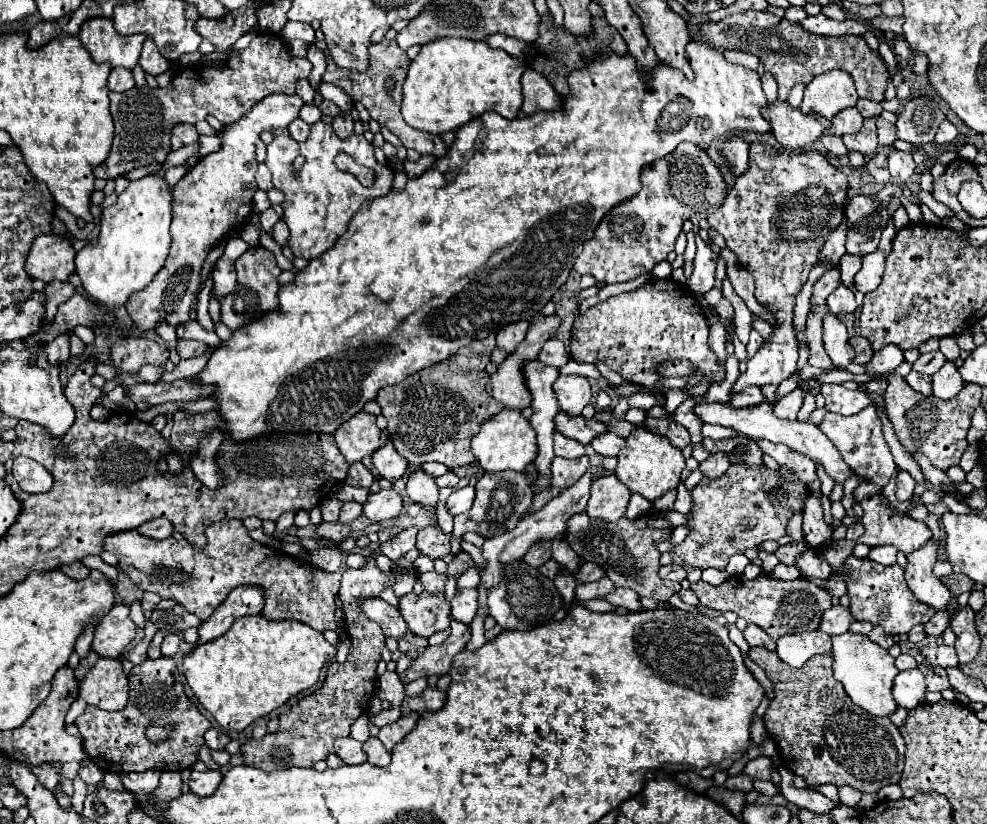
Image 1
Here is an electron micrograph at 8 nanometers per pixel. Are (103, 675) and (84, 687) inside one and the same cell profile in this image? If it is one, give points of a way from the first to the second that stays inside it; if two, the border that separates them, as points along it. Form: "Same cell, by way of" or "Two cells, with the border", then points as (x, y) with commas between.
Same cell, by way of (93, 679)

